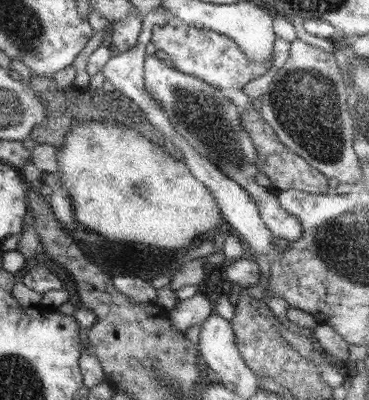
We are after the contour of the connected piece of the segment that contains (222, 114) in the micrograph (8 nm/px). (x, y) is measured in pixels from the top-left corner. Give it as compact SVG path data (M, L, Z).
M154 54L146 56L144 71L144 88L168 112L168 118L176 132L245 189L259 208L262 222L275 237L291 243L300 240L304 234L302 222L280 208L275 191L258 185L262 176L255 165L258 153L252 143L252 137L242 127L239 107L234 105L218 87L212 87L210 83L194 75L186 75L174 67L168 67L164 60L154 57Z

